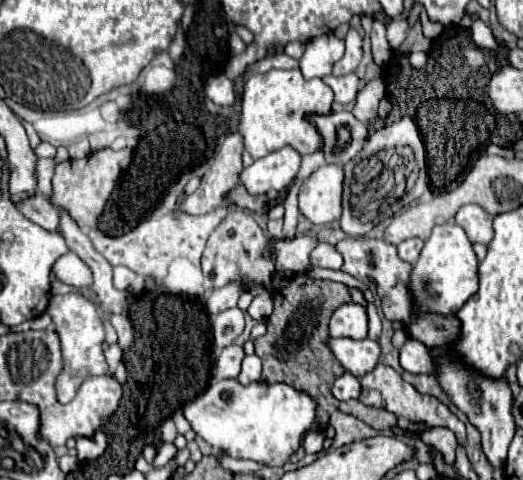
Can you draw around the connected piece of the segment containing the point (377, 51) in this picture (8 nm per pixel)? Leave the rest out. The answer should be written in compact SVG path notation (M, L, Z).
M378 19L372 21L372 55L374 55L374 63L380 67L384 67L392 57L392 49L386 41L386 27Z

